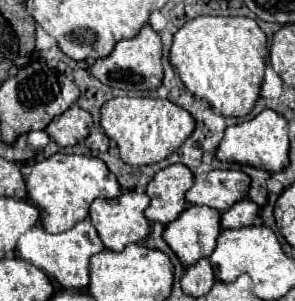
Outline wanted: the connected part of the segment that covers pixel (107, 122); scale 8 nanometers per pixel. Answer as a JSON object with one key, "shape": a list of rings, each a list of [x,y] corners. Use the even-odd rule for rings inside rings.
{"shape":[[[115,97],[101,107],[101,127],[109,139],[119,147],[123,163],[141,167],[149,163],[159,163],[169,153],[181,147],[181,143],[193,133],[195,119],[179,105],[169,99],[151,97]]]}

